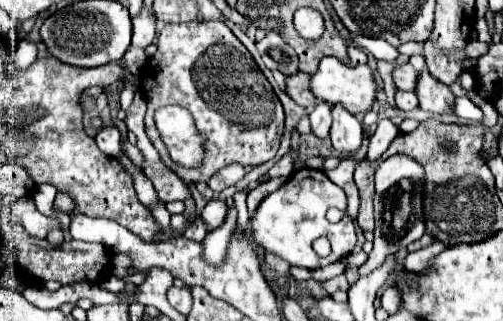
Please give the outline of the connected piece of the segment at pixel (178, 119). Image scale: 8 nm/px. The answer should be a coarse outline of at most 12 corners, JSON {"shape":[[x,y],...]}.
{"shape":[[182,106],[156,110],[170,158],[184,168],[204,160],[204,138]]}

